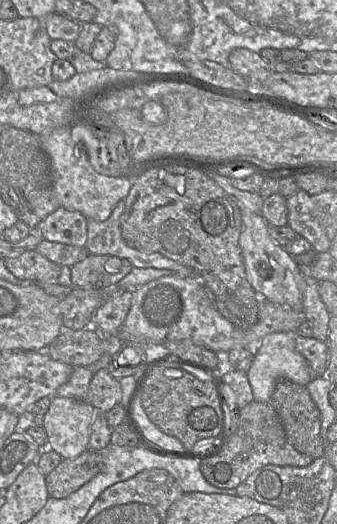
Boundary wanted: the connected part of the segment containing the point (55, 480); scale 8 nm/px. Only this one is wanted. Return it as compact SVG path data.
M88 449L74 459L63 459L45 476L48 494L57 499L66 498L101 471L104 471L104 463L97 451Z

